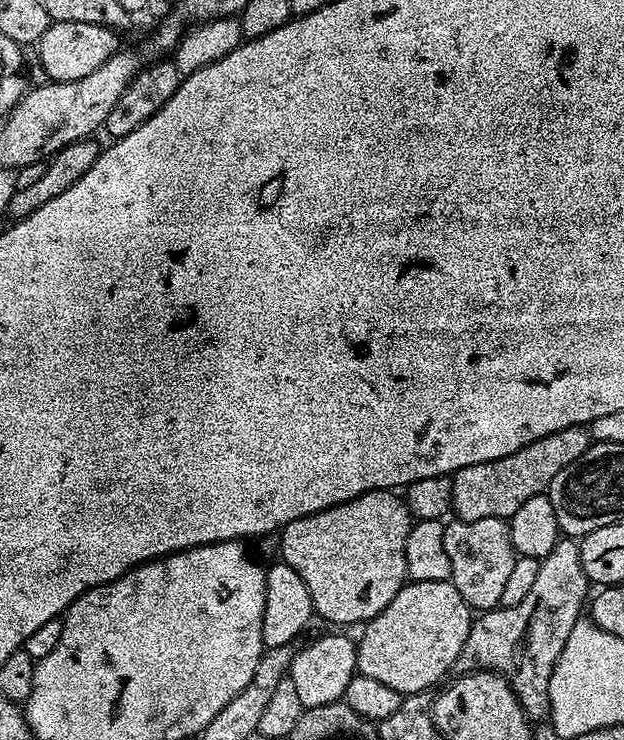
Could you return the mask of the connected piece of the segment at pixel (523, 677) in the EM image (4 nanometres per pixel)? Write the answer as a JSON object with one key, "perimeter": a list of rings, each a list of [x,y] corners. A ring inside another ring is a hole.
{"perimeter":[[[572,538],[557,540],[554,550],[550,550],[550,554],[540,560],[540,569],[534,586],[527,591],[522,602],[509,608],[497,606],[491,610],[481,611],[473,619],[470,634],[466,634],[466,642],[456,659],[455,671],[460,674],[499,672],[508,681],[525,710],[530,710],[533,717],[547,717],[550,712],[548,687],[552,671],[562,654],[562,646],[566,646],[566,638],[570,638],[570,630],[574,630],[574,626],[582,619],[583,612],[580,611],[583,608],[585,611],[586,601],[590,596],[588,588],[590,589],[590,582],[586,578],[586,570],[582,570],[579,543]]]}

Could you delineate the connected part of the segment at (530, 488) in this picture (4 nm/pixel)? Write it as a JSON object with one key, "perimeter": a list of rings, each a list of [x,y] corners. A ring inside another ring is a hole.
{"perimeter":[[[577,426],[558,430],[554,434],[546,434],[546,438],[538,438],[522,450],[514,454],[506,454],[506,458],[498,458],[494,462],[478,462],[474,466],[466,466],[458,470],[452,476],[452,512],[458,520],[477,520],[478,518],[498,518],[499,520],[511,518],[526,502],[526,498],[534,498],[547,493],[550,482],[554,482],[554,477],[558,475],[558,470],[566,470],[570,462],[582,458],[586,454],[590,443],[590,432],[587,427]]]}

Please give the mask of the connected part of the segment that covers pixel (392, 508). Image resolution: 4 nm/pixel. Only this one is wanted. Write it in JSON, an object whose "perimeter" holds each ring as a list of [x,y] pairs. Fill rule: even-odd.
{"perimeter":[[[376,488],[373,492],[363,492],[358,498],[342,502],[333,508],[322,510],[318,514],[310,514],[306,518],[298,518],[294,522],[290,522],[279,533],[280,552],[283,563],[289,564],[294,570],[298,570],[298,578],[302,578],[302,582],[306,582],[306,590],[310,590],[310,598],[312,599],[312,610],[317,617],[320,616],[324,620],[329,620],[332,624],[357,624],[363,625],[369,620],[373,620],[379,612],[386,610],[386,606],[390,606],[390,602],[394,602],[394,594],[398,594],[398,590],[402,590],[408,580],[408,571],[406,570],[406,540],[412,529],[414,517],[408,511],[407,503],[403,499],[400,500],[395,491]]]}

